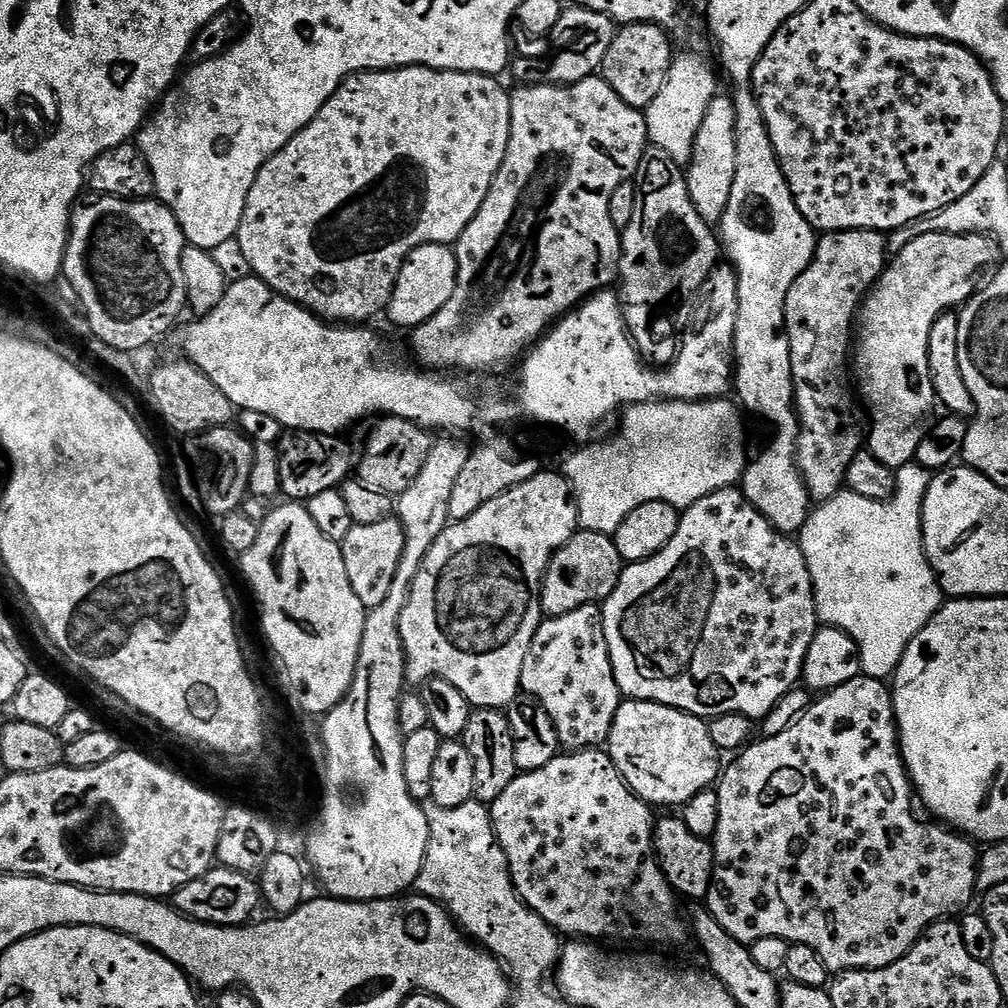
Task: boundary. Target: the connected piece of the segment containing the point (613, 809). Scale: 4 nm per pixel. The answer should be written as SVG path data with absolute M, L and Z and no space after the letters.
M585 750L582 752L568 752L567 754L561 754L553 758L546 766L542 766L542 770L534 770L533 772L520 772L517 775L514 782L510 782L510 786L506 788L505 793L502 794L502 798L498 798L490 806L490 815L492 817L492 825L496 831L496 842L502 846L502 850L506 854L506 862L508 863L508 869L512 875L512 884L516 888L517 894L520 895L521 900L532 908L537 914L539 914L545 922L548 923L550 928L555 928L557 933L564 938L575 938L580 942L608 942L604 940L621 940L624 944L661 944L662 947L668 948L671 944L684 944L687 940L690 940L690 924L680 913L681 901L678 899L678 894L670 886L670 882L664 877L664 872L660 869L660 857L656 854L656 821L657 817L654 813L653 805L647 804L642 798L638 798L630 790L630 786L622 778L622 774L618 774L618 770L614 766L614 762L608 756L607 751L604 750Z

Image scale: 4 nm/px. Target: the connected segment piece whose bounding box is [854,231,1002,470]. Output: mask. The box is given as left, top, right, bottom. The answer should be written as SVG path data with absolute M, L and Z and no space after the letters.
M928 231L895 255L877 280L876 287L865 297L858 313L854 378L861 401L866 408L868 404L873 420L868 428L868 450L883 465L898 470L911 463L916 457L918 446L925 438L924 422L936 406L929 368L930 331L933 330L934 322L942 313L957 309L972 299L979 292L987 274L993 271L1001 260L1000 246L989 236L960 236Z

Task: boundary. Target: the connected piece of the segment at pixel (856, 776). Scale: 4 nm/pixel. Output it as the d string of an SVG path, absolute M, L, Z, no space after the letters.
M863 674L855 676L850 682L846 682L842 686L832 689L831 692L821 695L813 703L812 707L807 708L804 715L800 717L796 723L790 725L786 731L777 736L769 736L767 738L757 739L748 745L735 757L736 760L732 765L723 769L722 775L718 781L718 791L720 794L720 809L718 810L718 830L714 837L714 851L716 854L716 871L712 874L712 889L708 891L706 897L706 907L711 912L717 922L725 928L730 934L734 934L734 938L738 938L738 942L751 945L758 942L762 938L782 938L788 941L789 945L801 944L802 946L810 946L810 950L814 950L822 958L822 962L826 962L829 973L839 974L841 972L850 972L861 968L885 968L894 962L898 962L913 946L919 942L921 936L932 927L933 924L939 924L945 918L960 918L965 915L973 907L972 896L977 895L976 890L976 873L978 871L978 848L969 837L955 831L949 830L943 823L931 822L927 824L924 820L916 817L916 812L912 809L912 800L914 804L914 789L912 780L908 777L908 768L904 765L904 756L900 753L900 733L896 729L896 710L892 705L892 693L889 685L882 680L872 680L869 676Z

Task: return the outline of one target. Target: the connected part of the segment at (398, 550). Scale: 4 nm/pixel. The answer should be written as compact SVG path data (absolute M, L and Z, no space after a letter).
M389 518L374 526L353 526L340 549L346 562L346 574L350 574L350 586L354 586L354 594L358 594L358 602L362 602L365 610L382 606L386 594L390 594L394 574L404 553L404 528L399 519Z

